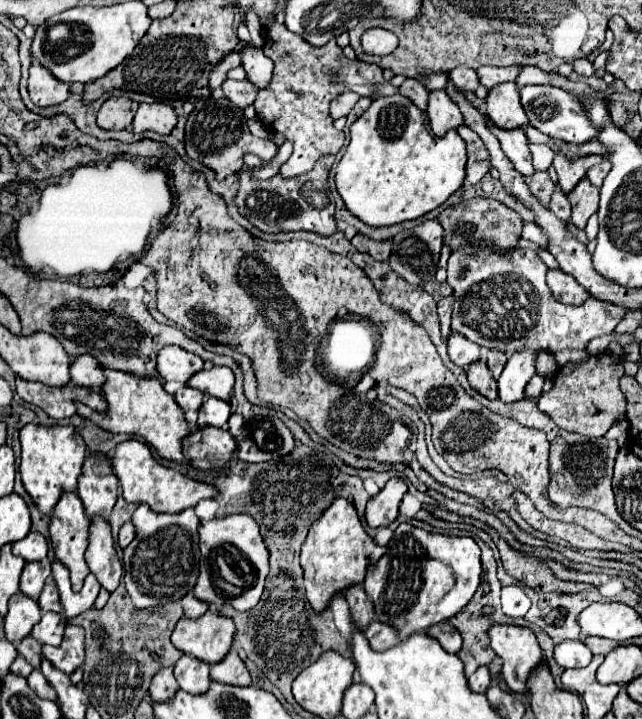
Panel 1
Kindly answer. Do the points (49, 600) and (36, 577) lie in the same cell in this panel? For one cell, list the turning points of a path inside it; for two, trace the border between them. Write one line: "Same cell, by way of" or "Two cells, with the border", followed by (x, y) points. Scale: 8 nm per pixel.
Two cells, with the border (37, 599), (41, 595), (41, 592), (43, 591), (45, 584), (48, 582), (48, 579), (51, 578)

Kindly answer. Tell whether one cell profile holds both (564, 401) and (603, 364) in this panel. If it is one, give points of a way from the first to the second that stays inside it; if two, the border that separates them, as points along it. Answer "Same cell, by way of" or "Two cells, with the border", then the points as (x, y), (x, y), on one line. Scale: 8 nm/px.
Same cell, by way of (579, 400), (606, 386)

